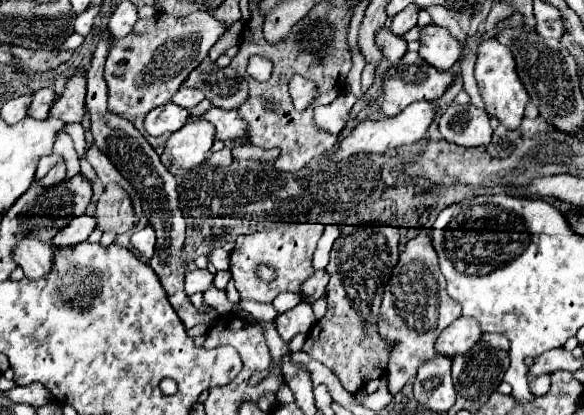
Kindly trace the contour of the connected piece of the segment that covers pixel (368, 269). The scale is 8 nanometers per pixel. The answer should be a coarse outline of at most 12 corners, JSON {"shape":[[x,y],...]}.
{"shape":[[346,226],[328,312],[304,352],[336,376],[382,376],[376,332],[398,228]]}

